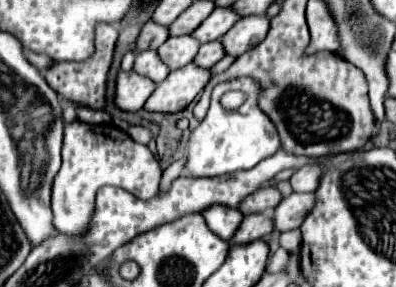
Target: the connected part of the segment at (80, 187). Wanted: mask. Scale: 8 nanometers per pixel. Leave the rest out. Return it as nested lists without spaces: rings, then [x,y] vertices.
[[[71,121],[65,123],[65,137],[63,137],[63,165],[53,181],[53,195],[51,195],[51,209],[53,209],[53,227],[63,233],[81,233],[85,225],[89,225],[89,217],[93,215],[95,195],[103,185],[115,185],[121,187],[135,197],[149,199],[153,193],[157,193],[161,181],[161,167],[157,157],[149,151],[147,145],[141,145],[133,141],[125,131],[103,125],[103,123],[85,123],[85,121]]]

